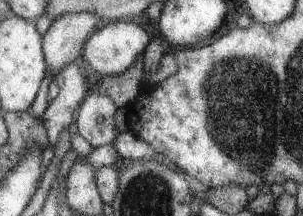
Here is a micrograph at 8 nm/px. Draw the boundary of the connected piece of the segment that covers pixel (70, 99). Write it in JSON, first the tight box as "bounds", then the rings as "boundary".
{"bounds":[35,60,87,191],"boundary":[[[80,60],[68,64],[59,74],[53,77],[58,87],[57,96],[40,115],[42,124],[46,129],[47,144],[41,152],[41,176],[35,184],[35,191],[41,183],[42,175],[53,157],[53,146],[57,143],[59,133],[73,121],[73,111],[75,111],[82,99],[86,95],[87,83],[79,74]]]}

